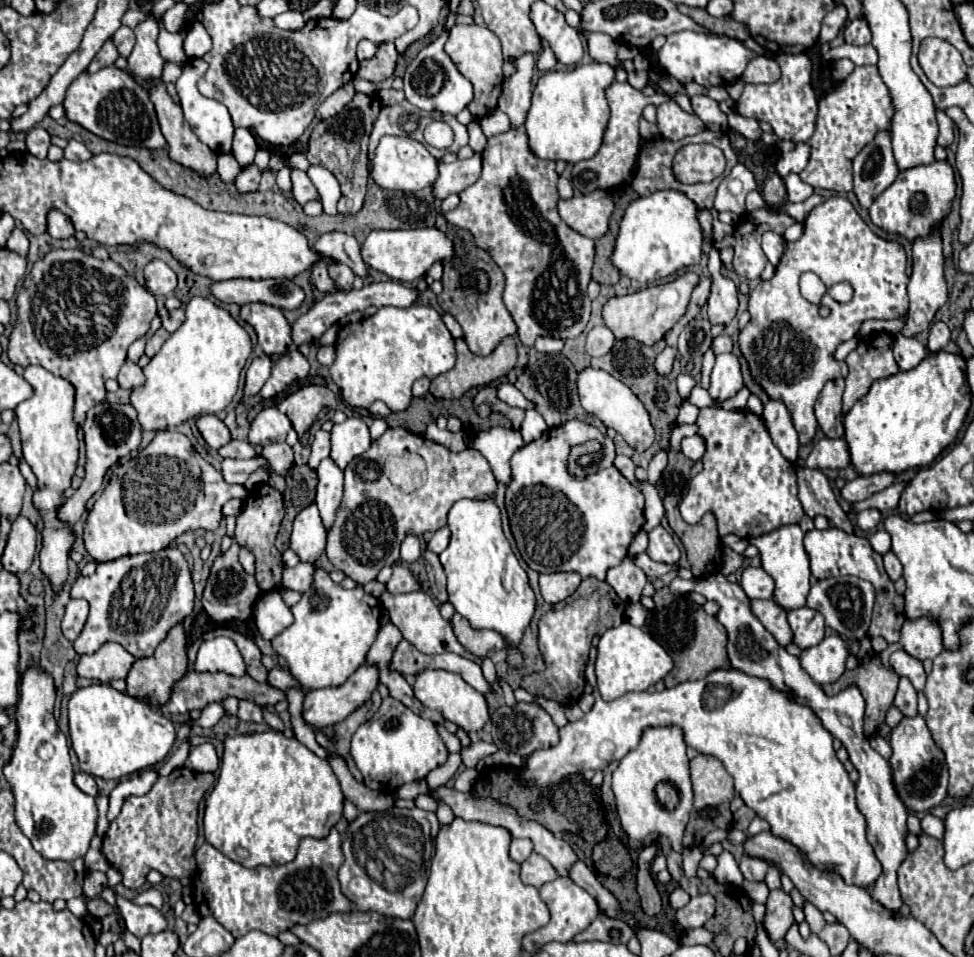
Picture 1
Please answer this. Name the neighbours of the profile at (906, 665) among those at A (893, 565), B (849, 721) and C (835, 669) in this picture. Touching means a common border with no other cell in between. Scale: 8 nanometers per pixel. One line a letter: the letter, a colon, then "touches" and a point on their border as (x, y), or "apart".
A: apart
B: apart
C: apart

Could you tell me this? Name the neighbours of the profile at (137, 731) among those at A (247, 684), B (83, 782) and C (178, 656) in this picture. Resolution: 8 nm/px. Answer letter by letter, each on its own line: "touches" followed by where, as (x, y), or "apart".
A: touches (161, 712)
B: touches (88, 773)
C: touches (139, 698)

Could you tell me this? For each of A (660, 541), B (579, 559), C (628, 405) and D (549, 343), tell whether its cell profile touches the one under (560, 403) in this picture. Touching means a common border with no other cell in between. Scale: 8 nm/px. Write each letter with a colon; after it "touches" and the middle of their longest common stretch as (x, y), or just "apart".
A: apart
B: touches (571, 420)
C: touches (579, 398)
D: touches (549, 353)

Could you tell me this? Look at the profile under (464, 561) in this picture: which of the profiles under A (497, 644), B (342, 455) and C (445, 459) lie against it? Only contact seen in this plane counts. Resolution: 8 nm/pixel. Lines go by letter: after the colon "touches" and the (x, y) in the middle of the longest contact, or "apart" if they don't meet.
A: touches (482, 629)
B: apart
C: touches (462, 499)

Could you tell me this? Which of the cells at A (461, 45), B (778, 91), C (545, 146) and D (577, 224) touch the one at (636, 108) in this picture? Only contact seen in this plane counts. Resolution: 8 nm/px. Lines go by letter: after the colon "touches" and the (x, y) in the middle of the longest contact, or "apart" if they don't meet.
A: apart
B: apart
C: touches (606, 125)
D: touches (592, 191)

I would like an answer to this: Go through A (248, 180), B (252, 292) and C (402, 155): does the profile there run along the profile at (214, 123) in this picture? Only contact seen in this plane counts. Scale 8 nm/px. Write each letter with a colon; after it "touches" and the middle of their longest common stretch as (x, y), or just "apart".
A: apart
B: apart
C: apart

